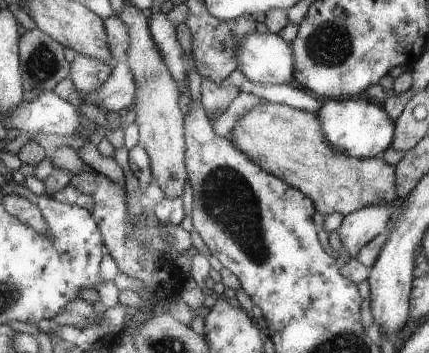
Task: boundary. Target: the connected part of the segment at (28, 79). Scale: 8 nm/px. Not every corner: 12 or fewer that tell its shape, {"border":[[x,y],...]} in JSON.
{"border":[[41,30],[21,35],[24,91],[69,76],[64,47]]}

